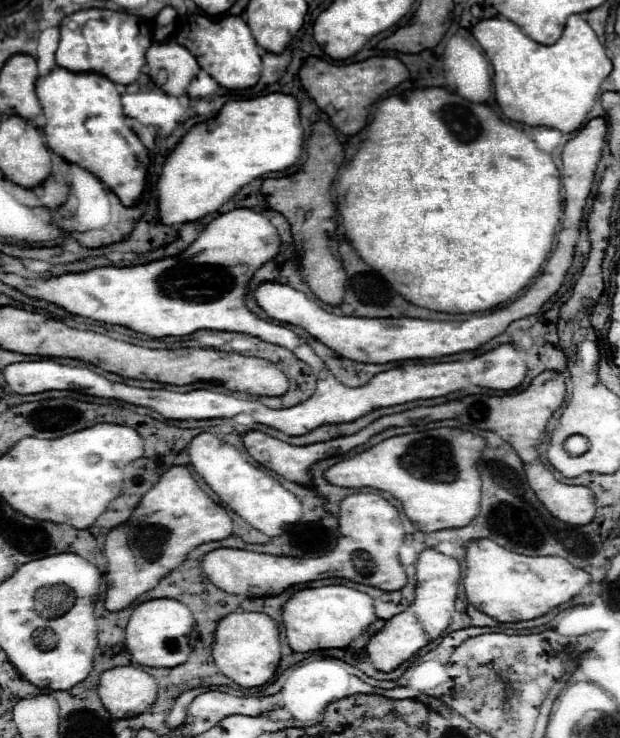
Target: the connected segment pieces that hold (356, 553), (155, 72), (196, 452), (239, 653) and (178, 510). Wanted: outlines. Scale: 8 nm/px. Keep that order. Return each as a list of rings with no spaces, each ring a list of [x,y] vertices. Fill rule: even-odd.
[[[354,493],[344,497],[340,503],[338,523],[342,537],[326,555],[298,559],[254,553],[246,549],[214,549],[202,557],[202,569],[218,589],[248,597],[278,595],[292,585],[326,577],[342,577],[382,591],[398,591],[406,585],[406,573],[398,561],[398,549],[404,541],[404,527],[398,511],[384,497],[374,493]]]
[[[154,41],[146,51],[150,79],[166,93],[184,95],[190,81],[198,75],[196,57],[176,41]]]
[[[212,433],[196,435],[188,447],[188,455],[196,473],[220,497],[220,501],[264,535],[268,537],[282,535],[282,531],[288,525],[296,523],[302,517],[302,503],[296,499],[294,493],[284,489],[262,467],[254,467],[234,445],[220,441],[216,435]]]
[[[230,613],[218,621],[212,657],[222,675],[242,687],[260,687],[274,677],[280,661],[278,625],[264,613]]]
[[[170,467],[142,497],[132,517],[126,523],[110,529],[106,535],[106,609],[120,611],[130,607],[138,595],[154,589],[164,575],[176,569],[194,547],[208,541],[226,539],[232,535],[232,529],[234,523],[228,513],[198,487],[190,471],[186,467]]]

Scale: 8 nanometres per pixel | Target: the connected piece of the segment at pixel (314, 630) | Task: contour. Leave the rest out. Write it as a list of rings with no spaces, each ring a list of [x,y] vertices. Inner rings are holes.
[[[328,585],[296,591],[282,607],[286,641],[294,651],[318,651],[330,647],[348,647],[372,621],[374,601],[370,595],[346,585]]]

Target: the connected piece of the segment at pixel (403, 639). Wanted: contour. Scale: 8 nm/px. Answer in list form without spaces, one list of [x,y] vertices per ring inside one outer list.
[[[426,549],[420,553],[420,559],[416,563],[416,597],[412,605],[408,605],[408,609],[394,615],[392,619],[388,619],[386,625],[378,633],[374,633],[366,645],[368,659],[378,671],[396,669],[402,661],[418,653],[424,645],[440,637],[440,633],[452,621],[458,579],[460,579],[460,565],[456,559],[446,557],[436,549]]]

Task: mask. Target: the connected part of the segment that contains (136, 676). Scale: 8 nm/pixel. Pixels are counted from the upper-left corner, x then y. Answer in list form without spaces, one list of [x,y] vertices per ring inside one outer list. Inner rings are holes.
[[[112,667],[100,675],[98,695],[102,705],[116,717],[136,717],[156,701],[158,683],[140,667]]]

